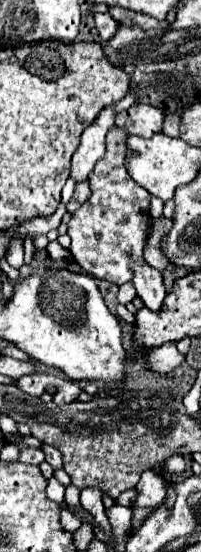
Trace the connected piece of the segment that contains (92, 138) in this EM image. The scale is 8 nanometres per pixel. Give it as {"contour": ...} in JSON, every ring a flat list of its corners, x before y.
{"contour":[[132,86,120,102,106,106,102,110,102,114,98,114,96,120,82,132,80,146,72,156,72,170,70,170,70,176,76,182,82,182,90,176,90,170,94,170,94,164,98,162,98,158,102,158,102,154,106,152,106,142,104,142,106,130,110,130,110,126,114,126,116,114,130,108,134,102,138,102,138,94]]}

